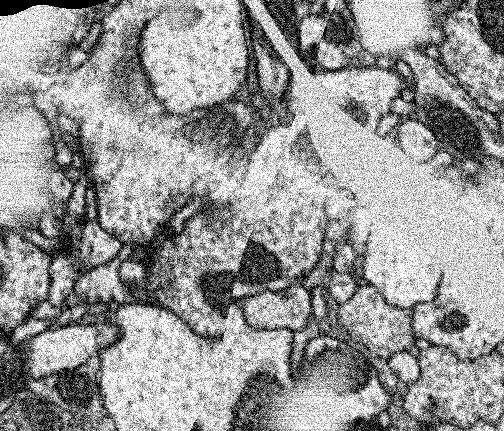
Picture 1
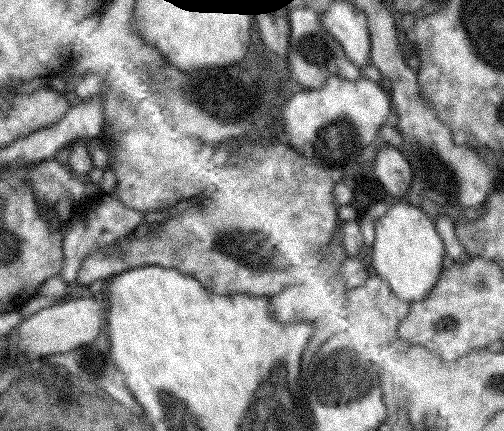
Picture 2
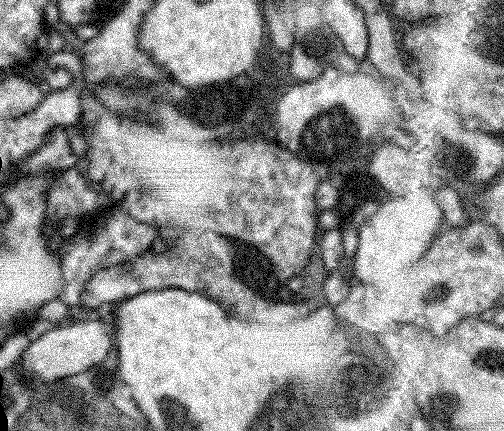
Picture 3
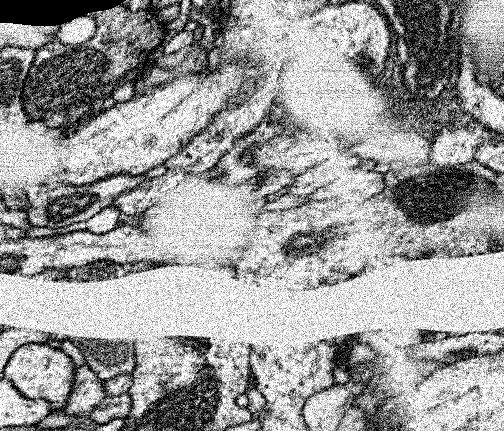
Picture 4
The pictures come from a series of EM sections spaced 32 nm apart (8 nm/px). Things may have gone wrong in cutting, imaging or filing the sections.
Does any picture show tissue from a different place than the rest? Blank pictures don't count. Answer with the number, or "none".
4

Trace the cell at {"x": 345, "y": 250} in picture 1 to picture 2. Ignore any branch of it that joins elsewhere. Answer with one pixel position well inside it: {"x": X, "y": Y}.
{"x": 354, "y": 239}

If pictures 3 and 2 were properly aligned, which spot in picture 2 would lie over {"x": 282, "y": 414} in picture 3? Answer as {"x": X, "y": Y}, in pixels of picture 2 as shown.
{"x": 266, "y": 401}

